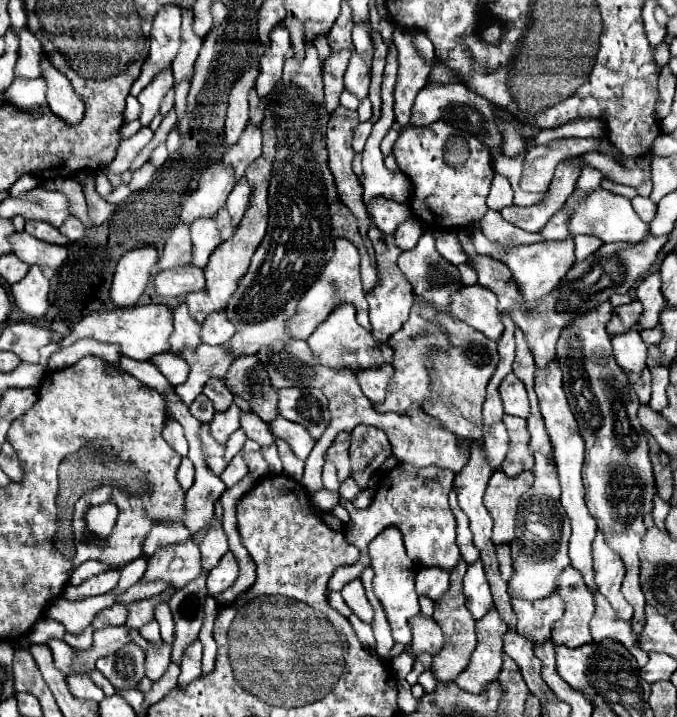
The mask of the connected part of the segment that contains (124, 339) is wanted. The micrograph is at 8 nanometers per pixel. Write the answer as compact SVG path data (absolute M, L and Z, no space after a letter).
M146 304L146 306L92 312L74 326L74 330L62 340L62 346L70 346L80 338L96 338L100 342L120 344L126 358L150 360L154 354L170 350L168 344L170 334L172 334L172 310L164 304Z

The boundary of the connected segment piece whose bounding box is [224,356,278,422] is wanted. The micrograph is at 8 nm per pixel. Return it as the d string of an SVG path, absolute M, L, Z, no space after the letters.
M242 356L234 360L224 378L228 390L250 404L264 422L272 422L278 414L278 396L272 386L268 386L268 374L256 356Z

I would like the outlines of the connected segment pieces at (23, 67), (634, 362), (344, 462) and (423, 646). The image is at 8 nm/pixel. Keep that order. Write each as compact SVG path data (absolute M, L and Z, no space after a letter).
M24 26L20 30L20 54L18 62L14 68L14 76L26 76L26 78L36 78L40 76L40 54L42 54L42 44L38 38Z
M630 328L626 334L612 336L612 350L618 366L628 374L630 384L634 384L642 370L646 368L646 344L640 338L638 328Z
M340 432L334 444L328 448L324 460L330 460L336 466L338 480L344 482L350 476L350 434Z
M416 614L408 620L408 624L412 628L410 652L414 656L418 656L422 652L430 652L430 654L440 652L440 648L444 646L444 638L442 638L442 630L434 622L434 618L424 616L424 614Z

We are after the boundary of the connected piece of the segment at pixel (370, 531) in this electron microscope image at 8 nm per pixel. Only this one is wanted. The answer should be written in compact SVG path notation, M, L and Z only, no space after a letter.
M398 464L394 470L384 474L370 508L358 510L348 500L340 500L340 504L350 512L350 522L344 525L344 536L360 550L360 558L352 566L340 566L332 574L328 582L328 590L340 590L348 580L360 576L364 566L370 566L368 545L384 530L384 526L396 526L403 534L403 541L408 556L422 566L436 566L444 570L452 570L460 560L460 550L456 544L456 518L450 510L448 495L454 482L454 472L448 468L428 466L416 468L412 464Z

